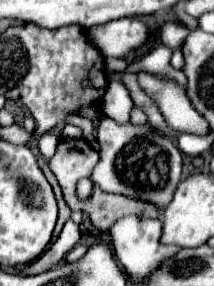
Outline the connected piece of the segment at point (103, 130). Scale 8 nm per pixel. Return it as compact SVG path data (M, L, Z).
M106 116L98 120L96 140L100 142L102 150L100 150L100 162L90 176L94 186L102 188L104 192L148 200L162 208L168 206L174 188L182 176L182 154L172 140L168 140L166 136L158 136L158 132L154 132L148 124L144 126L132 126L130 122L116 124L112 118Z

